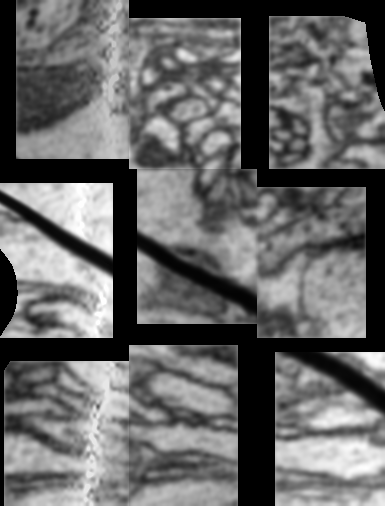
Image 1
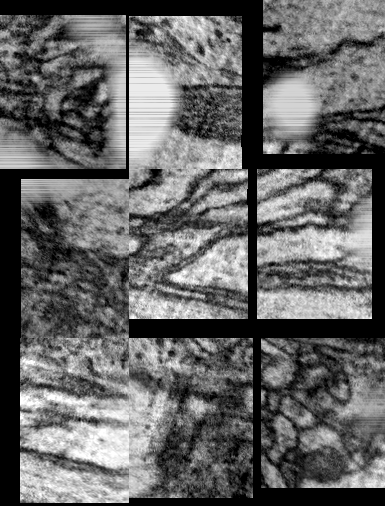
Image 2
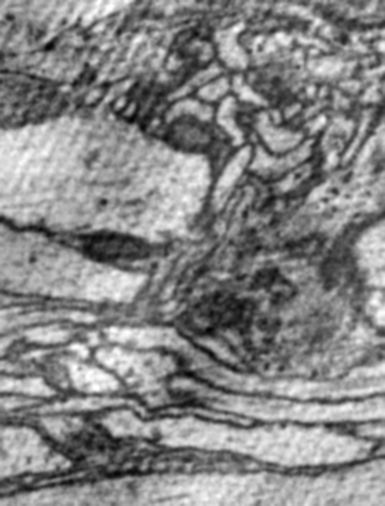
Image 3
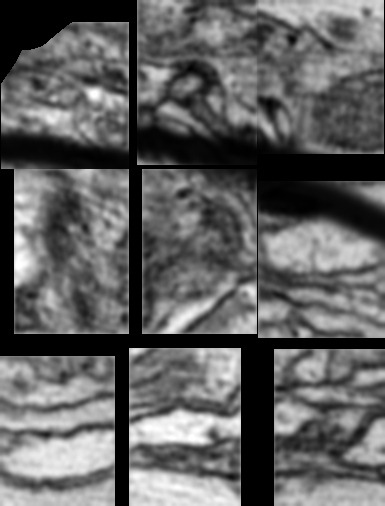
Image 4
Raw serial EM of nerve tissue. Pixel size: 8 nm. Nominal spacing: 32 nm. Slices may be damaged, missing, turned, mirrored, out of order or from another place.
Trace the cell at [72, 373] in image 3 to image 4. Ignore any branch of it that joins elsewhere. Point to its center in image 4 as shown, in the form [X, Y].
[314, 370]

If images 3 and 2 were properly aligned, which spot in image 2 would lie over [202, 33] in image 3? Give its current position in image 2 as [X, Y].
[311, 359]

